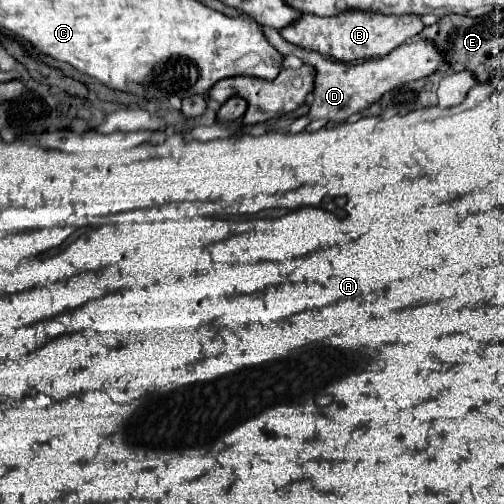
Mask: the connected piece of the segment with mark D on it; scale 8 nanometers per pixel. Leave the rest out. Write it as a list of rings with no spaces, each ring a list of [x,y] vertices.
[[[416,39],[412,43],[396,47],[392,53],[388,53],[382,59],[370,59],[360,65],[350,65],[350,63],[338,63],[338,61],[328,61],[316,51],[302,51],[302,61],[310,67],[314,67],[316,77],[314,77],[314,91],[312,91],[312,107],[308,117],[312,121],[316,119],[326,119],[328,123],[338,123],[346,121],[352,113],[358,113],[366,109],[368,105],[376,103],[384,93],[416,79],[424,79],[438,71],[440,65],[448,63],[444,61],[444,53],[440,49],[434,49],[432,41],[428,39]]]

